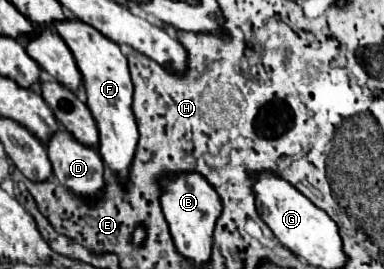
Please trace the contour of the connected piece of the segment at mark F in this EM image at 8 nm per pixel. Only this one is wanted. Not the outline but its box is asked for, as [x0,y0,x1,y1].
[53,19,139,179]

